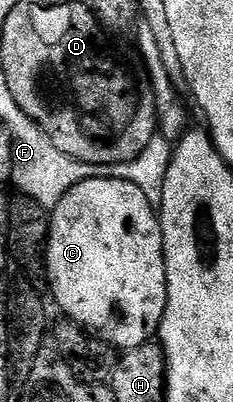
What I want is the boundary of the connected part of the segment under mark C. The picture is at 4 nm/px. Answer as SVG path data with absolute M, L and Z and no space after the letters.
M88 179L64 194L58 205L49 214L48 220L50 231L46 238L46 270L52 272L55 280L55 292L58 292L58 299L62 305L65 305L67 315L73 324L81 325L87 331L93 331L101 340L114 346L118 351L135 349L144 343L155 340L159 336L168 303L168 279L166 278L166 260L162 242L162 222L156 208L152 203L148 203L148 199L144 197L140 188L136 187L135 183L124 179Z

